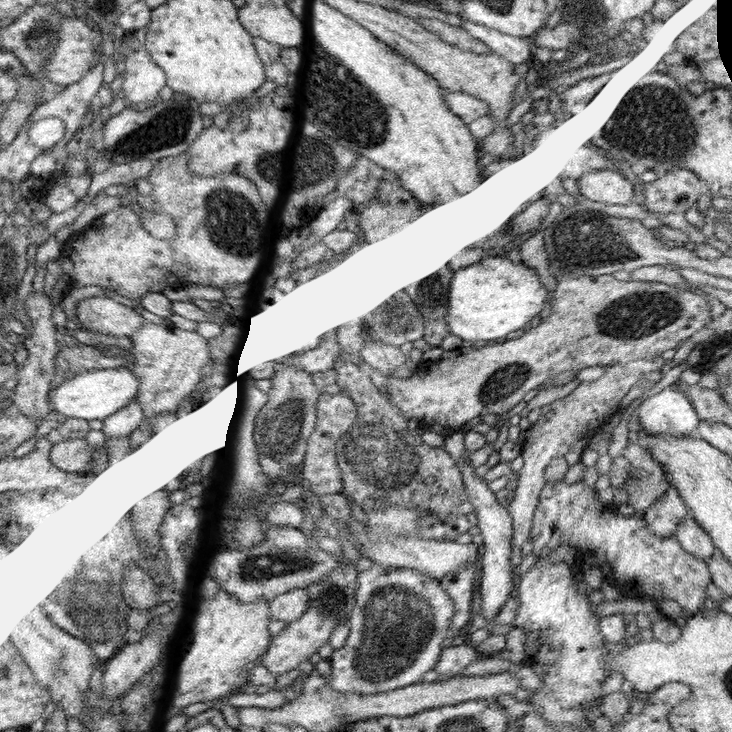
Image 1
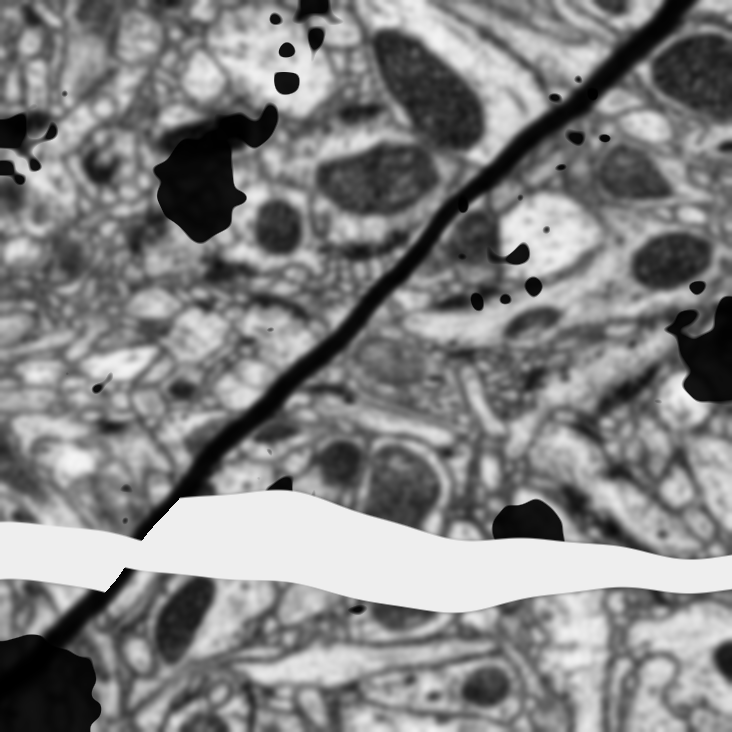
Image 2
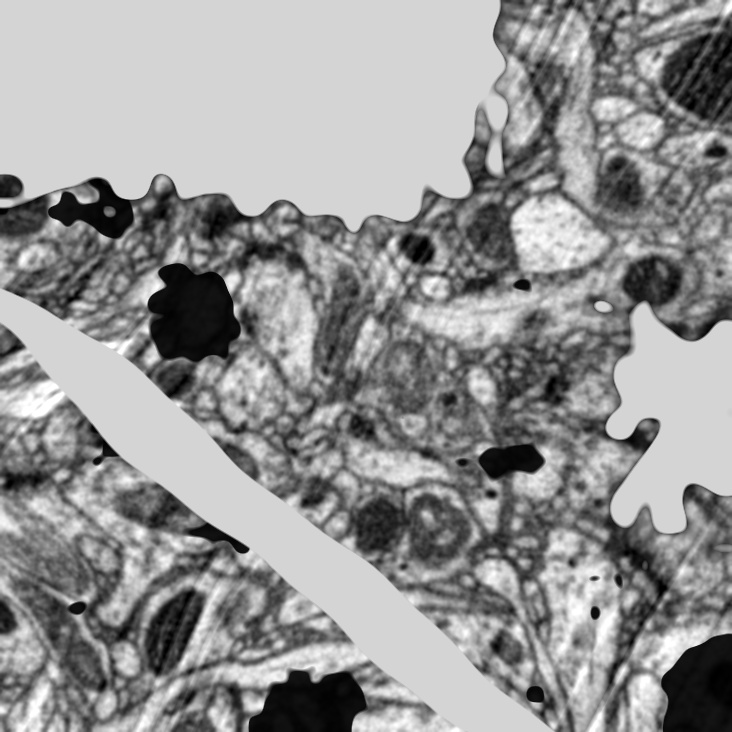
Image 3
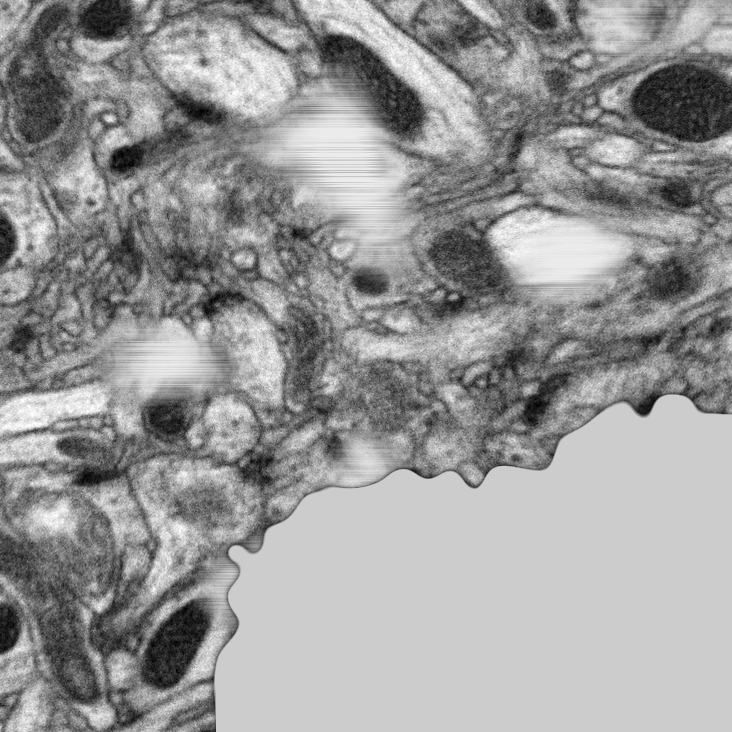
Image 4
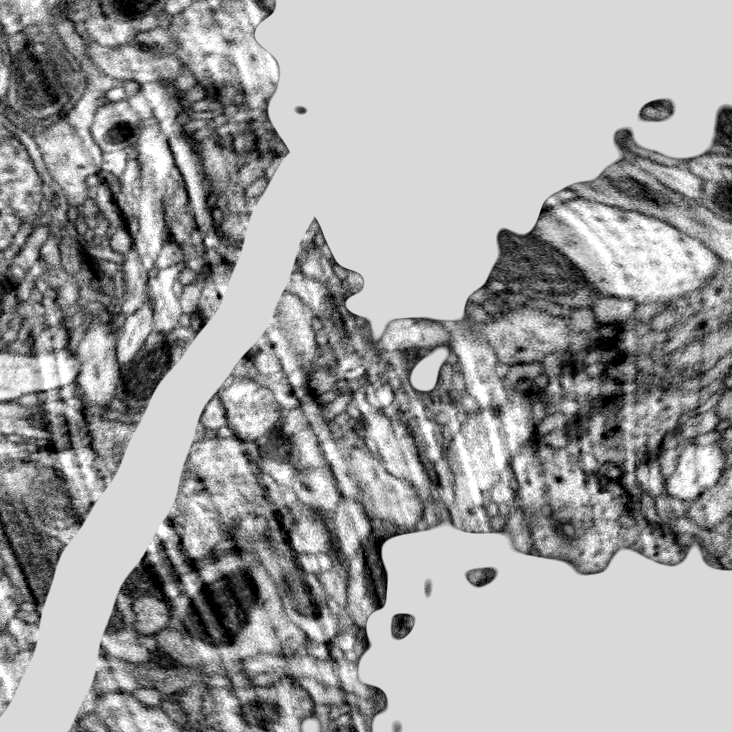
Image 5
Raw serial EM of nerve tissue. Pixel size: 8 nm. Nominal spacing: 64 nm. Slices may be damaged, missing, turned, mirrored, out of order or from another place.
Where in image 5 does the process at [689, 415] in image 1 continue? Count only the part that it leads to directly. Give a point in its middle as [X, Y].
[698, 470]

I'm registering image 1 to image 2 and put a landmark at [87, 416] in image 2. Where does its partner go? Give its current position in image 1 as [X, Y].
[58, 463]

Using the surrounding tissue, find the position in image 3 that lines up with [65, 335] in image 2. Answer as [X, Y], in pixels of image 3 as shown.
[21, 357]

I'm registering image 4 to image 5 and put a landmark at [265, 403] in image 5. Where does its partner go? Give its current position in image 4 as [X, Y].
[246, 422]

